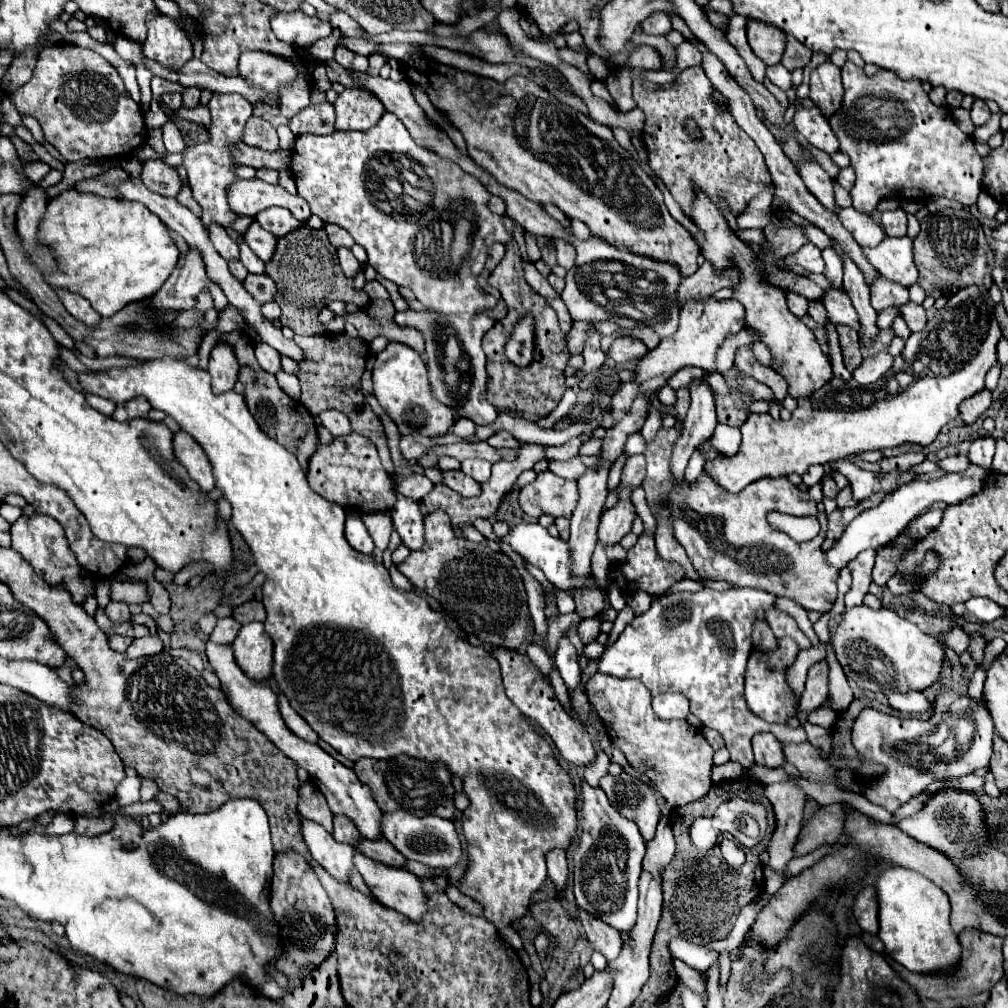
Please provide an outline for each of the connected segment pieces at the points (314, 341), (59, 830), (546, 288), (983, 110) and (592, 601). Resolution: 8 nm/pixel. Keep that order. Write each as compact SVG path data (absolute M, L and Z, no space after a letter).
M319 334L319 336L295 336L295 344L303 350L305 358L299 362L299 372L297 378L301 382L301 404L311 412L319 414L327 408L335 408L343 412L353 430L367 436L379 450L379 458L383 468L393 474L395 466L391 460L391 452L387 446L387 436L383 422L379 416L371 410L367 404L363 392L361 392L361 374L365 372L365 360L369 356L367 342L363 338L351 338L347 334Z
M57 814L47 826L45 834L69 834L75 830L75 820L71 814Z
M525 260L523 261L523 271L527 283L541 296L549 296L549 298L555 298L557 292L553 290L546 278L544 278L534 264L528 264Z
M975 100L973 108L971 108L971 118L975 126L983 126L989 118L991 118L991 110L987 108L987 104L983 100Z
M595 586L575 590L573 598L577 604L577 612L583 616L597 616L603 610L603 594Z

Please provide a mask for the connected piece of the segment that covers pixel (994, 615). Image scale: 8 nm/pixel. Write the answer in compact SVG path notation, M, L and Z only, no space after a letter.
M971 598L965 602L965 608L969 614L973 614L979 622L985 622L985 624L997 620L1005 612L1001 606L997 606L993 600L987 600L987 598Z

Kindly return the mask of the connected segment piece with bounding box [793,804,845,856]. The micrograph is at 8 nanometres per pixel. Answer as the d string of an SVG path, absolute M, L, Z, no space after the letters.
M831 804L831 806L821 806L813 818L807 822L807 826L801 830L797 844L793 848L795 856L805 856L819 846L827 846L839 840L843 832L843 820L845 812L843 806Z

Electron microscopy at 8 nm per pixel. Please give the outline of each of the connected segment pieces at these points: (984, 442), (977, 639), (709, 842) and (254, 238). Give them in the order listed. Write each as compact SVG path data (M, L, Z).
M987 436L987 438L977 438L975 442L971 442L967 458L973 464L979 464L983 468L991 468L993 454L995 454L995 438Z
M973 634L971 636L971 644L969 644L969 652L971 652L971 656L975 658L975 662L977 662L977 666L981 666L983 664L983 648L985 648L985 638L983 636L979 636L979 634Z
M699 818L699 826L693 826L693 828L689 830L689 836L691 836L691 844L693 844L699 852L707 854L707 852L715 846L719 832L717 832L717 828L713 826L713 820L711 820L711 818Z
M253 220L251 226L247 228L245 232L245 242L247 246L263 260L263 262L269 262L271 256L273 256L273 250L275 250L275 244L277 240L263 228L259 228L259 224Z

